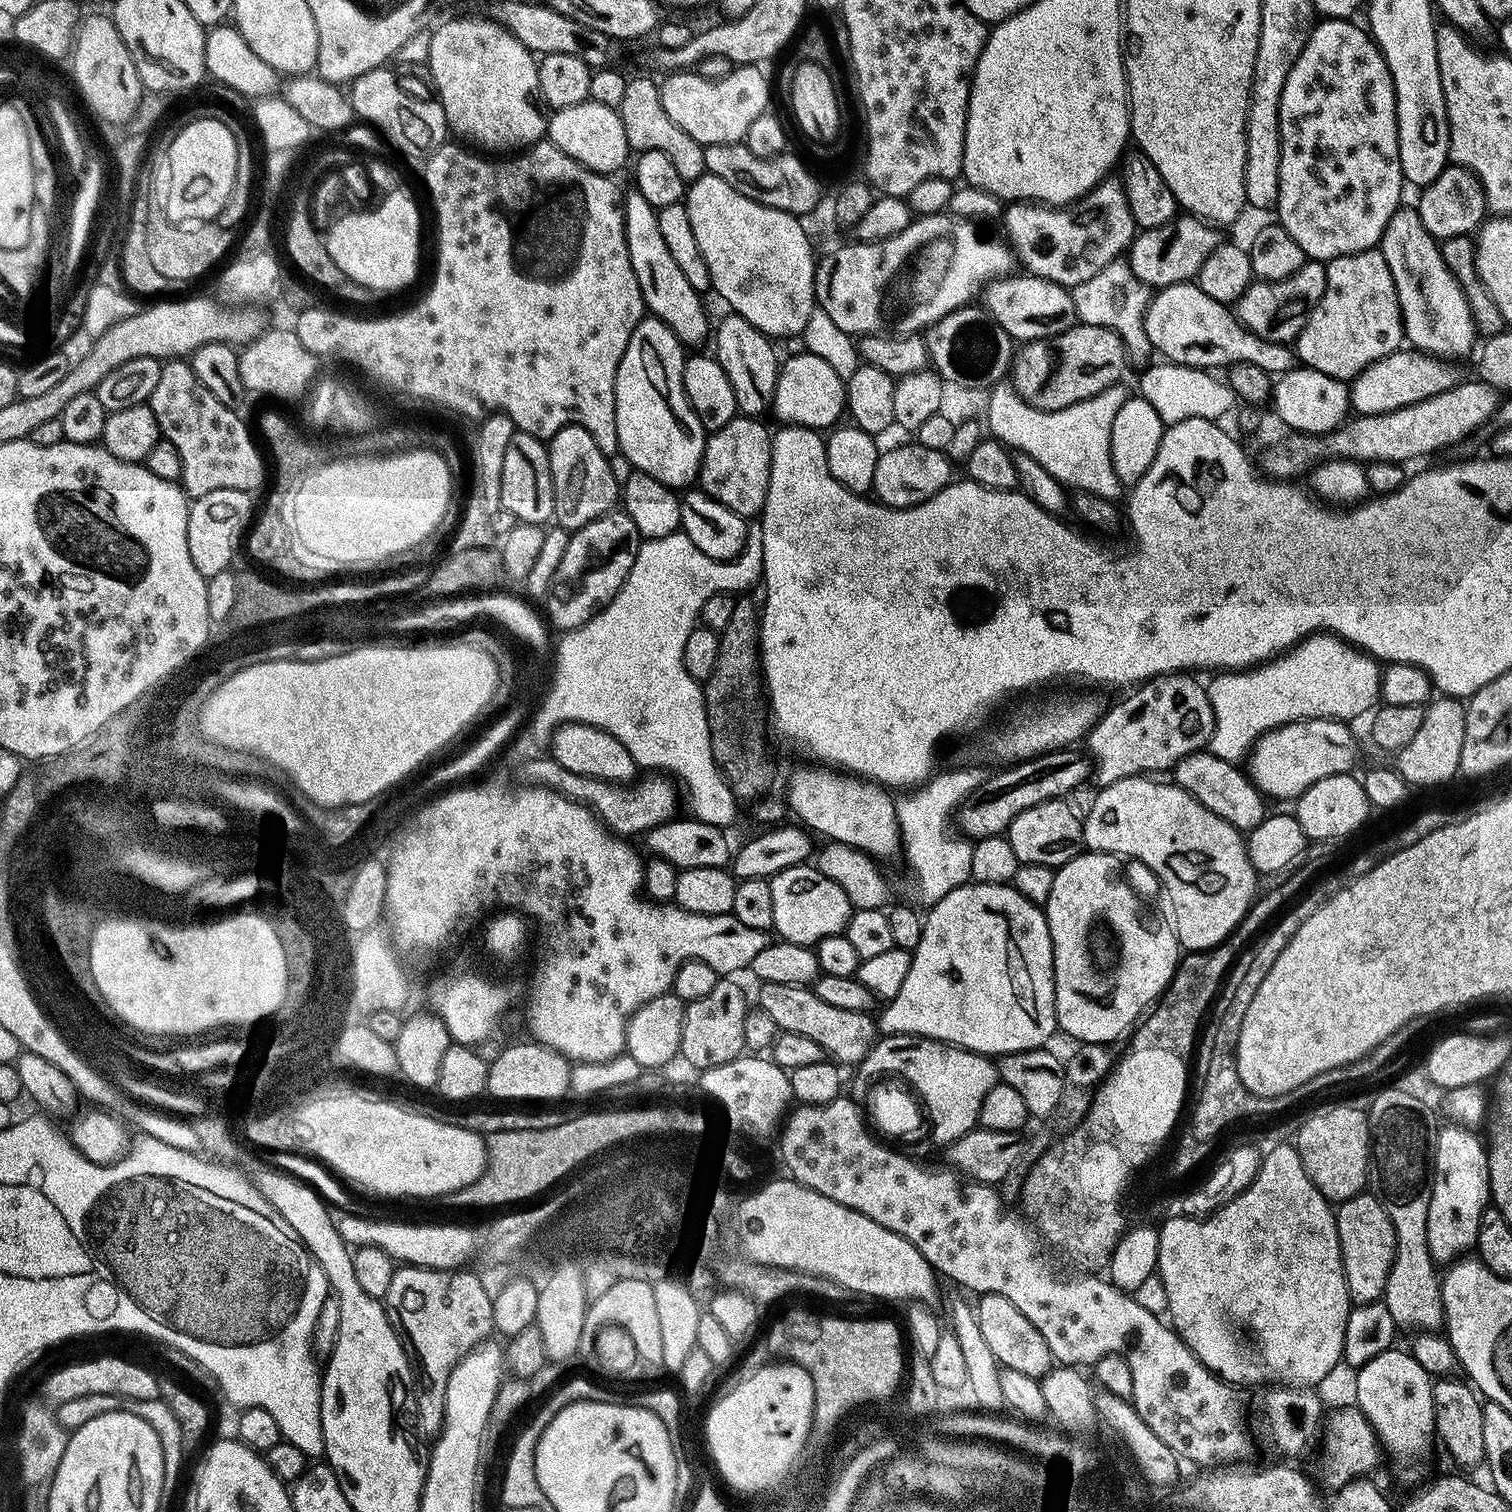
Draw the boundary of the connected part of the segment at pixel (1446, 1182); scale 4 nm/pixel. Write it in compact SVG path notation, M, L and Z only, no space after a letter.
M1447 1126L1434 1136L1434 1151L1430 1179L1432 1181L1432 1197L1430 1210L1426 1214L1426 1242L1428 1253L1433 1261L1455 1262L1465 1255L1464 1252L1476 1243L1476 1235L1482 1222L1484 1209L1490 1204L1490 1185L1488 1182L1488 1154L1483 1139L1475 1136L1468 1126Z

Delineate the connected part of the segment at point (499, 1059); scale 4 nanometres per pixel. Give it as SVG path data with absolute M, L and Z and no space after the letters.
M527 1042L504 1048L488 1066L487 1095L500 1100L556 1100L569 1091L571 1067L567 1056L544 1044Z

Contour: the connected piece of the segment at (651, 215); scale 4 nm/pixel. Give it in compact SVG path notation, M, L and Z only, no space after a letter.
M629 191L628 196L623 197L624 206L624 233L626 234L626 246L629 248L630 264L633 266L634 275L641 287L645 309L655 319L660 320L680 339L685 346L700 344L704 339L709 339L710 324L708 328L708 314L704 310L701 293L686 282L682 270L674 263L670 249L666 247L666 241L662 239L662 229L658 227L658 211L638 191Z

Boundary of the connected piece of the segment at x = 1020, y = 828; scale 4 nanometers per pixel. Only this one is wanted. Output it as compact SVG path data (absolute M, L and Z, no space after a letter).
M1064 798L1047 800L1038 806L1030 806L1030 810L1022 810L1022 814L1012 819L1006 835L1021 865L1058 869L1080 855L1084 838L1082 820L1072 813L1068 802Z

